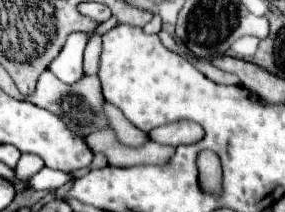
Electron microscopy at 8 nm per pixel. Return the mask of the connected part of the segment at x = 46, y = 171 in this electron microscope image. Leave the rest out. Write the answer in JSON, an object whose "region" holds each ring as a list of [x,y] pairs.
{"region":[[[44,167],[26,185],[28,185],[28,189],[34,189],[34,191],[56,191],[58,187],[62,187],[68,181],[72,181],[70,173],[66,173],[66,171],[64,173],[62,171],[52,171],[50,167]]]}

